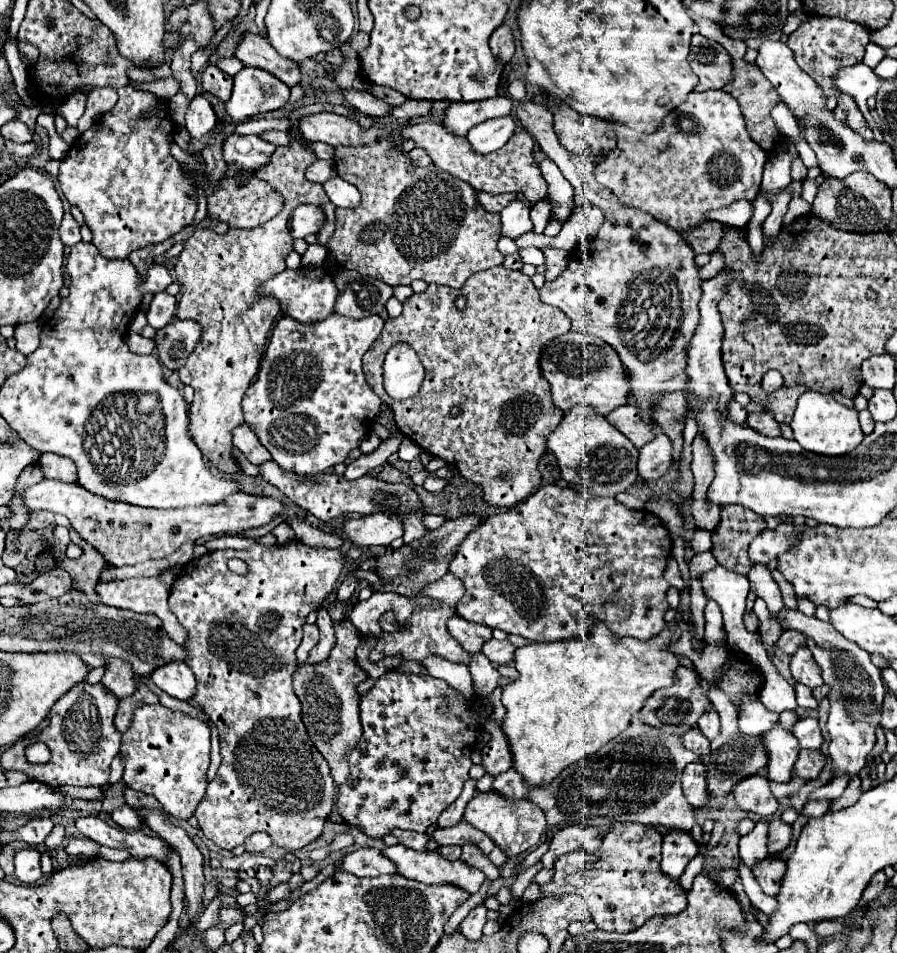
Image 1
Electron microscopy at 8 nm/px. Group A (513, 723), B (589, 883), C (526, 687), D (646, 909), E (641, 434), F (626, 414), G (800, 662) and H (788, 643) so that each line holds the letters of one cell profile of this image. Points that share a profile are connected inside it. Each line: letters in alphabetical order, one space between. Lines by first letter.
A C
B D
E F
G
H

